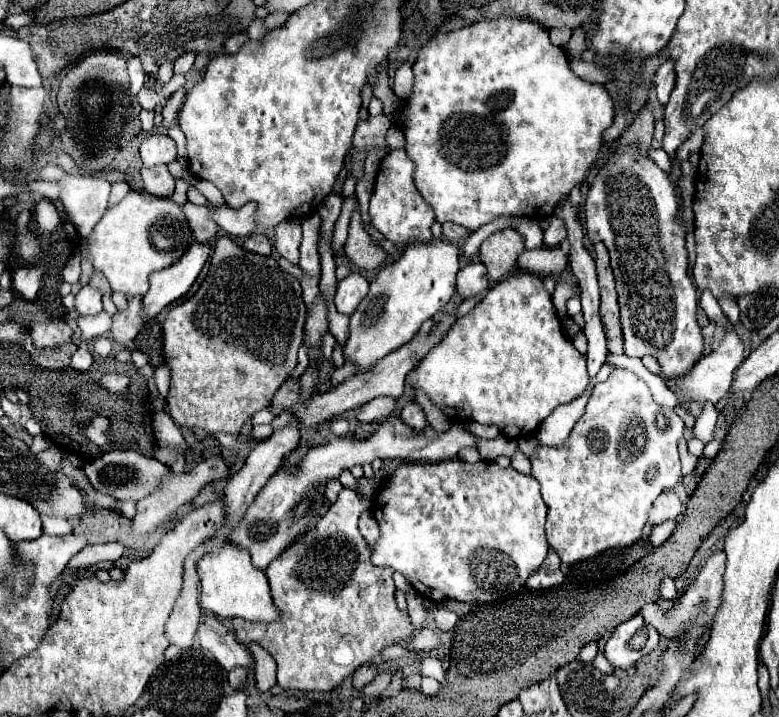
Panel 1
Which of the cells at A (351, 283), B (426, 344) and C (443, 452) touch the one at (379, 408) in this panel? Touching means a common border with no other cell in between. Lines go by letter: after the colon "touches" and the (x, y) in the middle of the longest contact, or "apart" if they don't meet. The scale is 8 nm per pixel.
A: apart
B: touches (375, 398)
C: touches (388, 417)

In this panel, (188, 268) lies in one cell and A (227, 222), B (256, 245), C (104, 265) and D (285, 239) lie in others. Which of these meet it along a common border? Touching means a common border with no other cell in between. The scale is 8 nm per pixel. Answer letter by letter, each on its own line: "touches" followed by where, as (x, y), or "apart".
A: apart
B: apart
C: touches (164, 268)
D: apart

